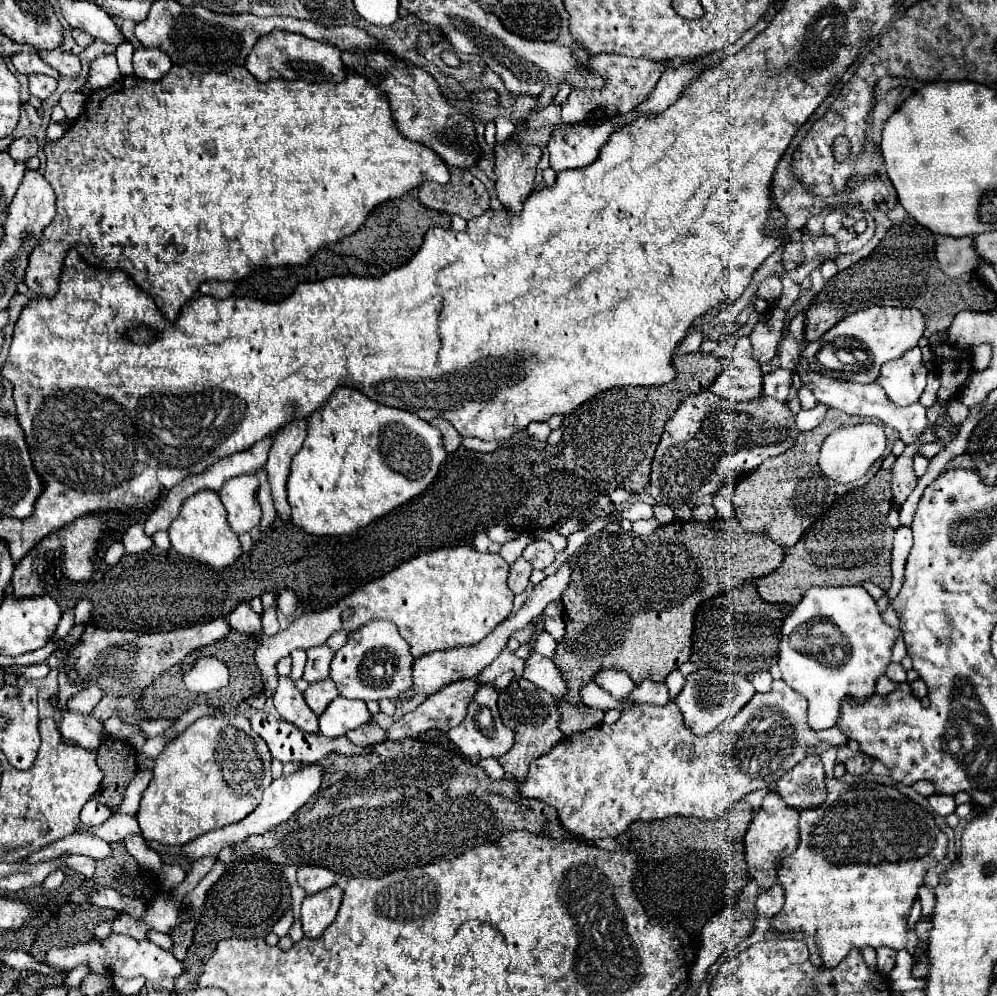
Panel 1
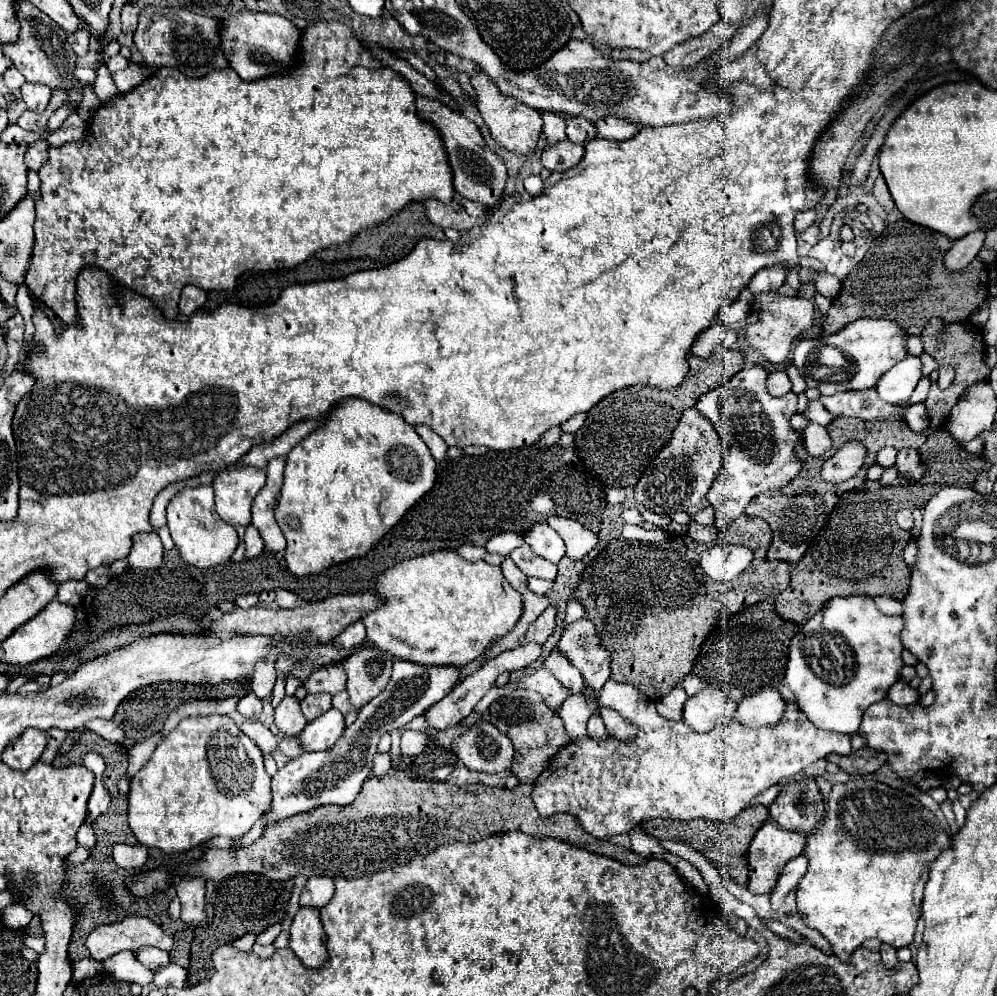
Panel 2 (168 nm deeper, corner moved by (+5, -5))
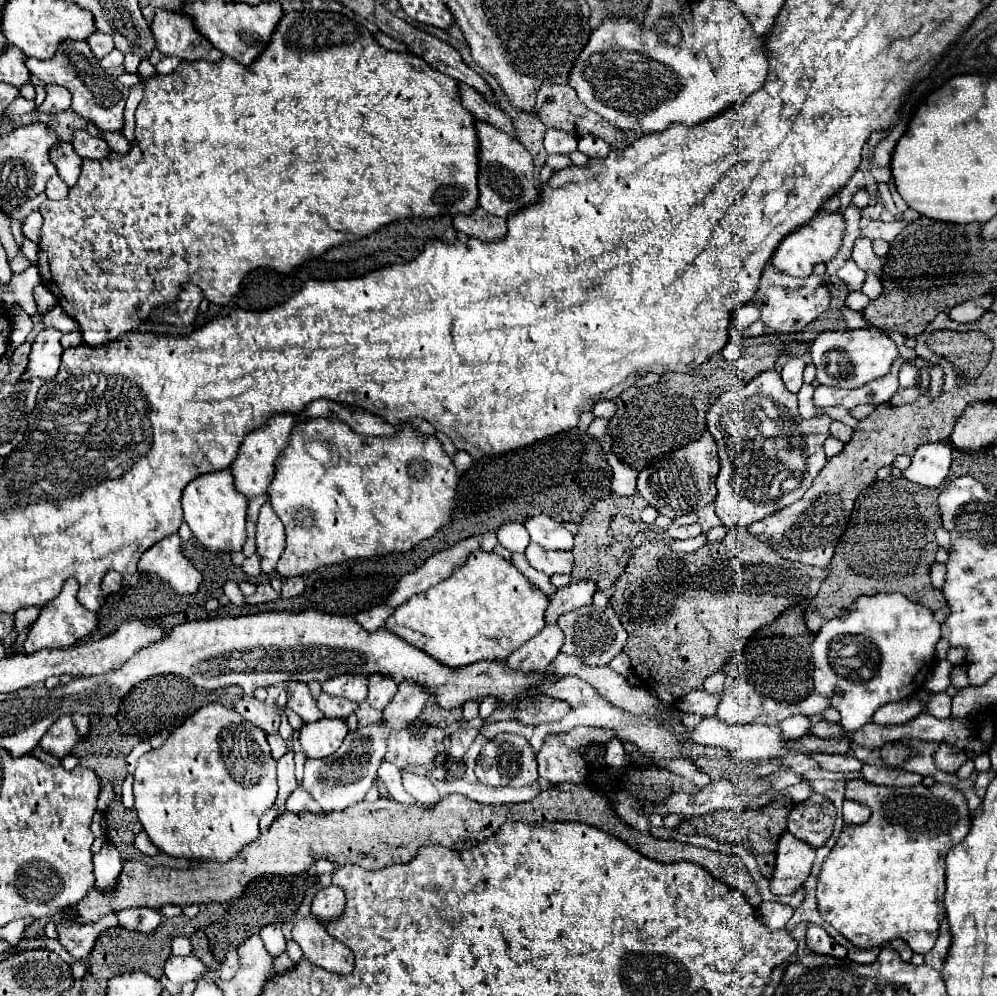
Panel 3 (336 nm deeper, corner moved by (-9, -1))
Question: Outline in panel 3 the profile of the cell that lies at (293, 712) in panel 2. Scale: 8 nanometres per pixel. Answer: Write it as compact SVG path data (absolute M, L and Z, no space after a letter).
M290 682L286 684L286 692L288 692L288 706L306 722L316 722L322 716L322 712L316 706L316 700L310 696L310 690L304 682Z

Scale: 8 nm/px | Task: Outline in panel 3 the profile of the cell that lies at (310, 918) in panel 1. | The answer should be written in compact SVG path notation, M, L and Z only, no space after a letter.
M308 916L296 922L292 928L292 938L314 966L340 976L348 976L354 970L354 954L350 948L334 940L316 918Z

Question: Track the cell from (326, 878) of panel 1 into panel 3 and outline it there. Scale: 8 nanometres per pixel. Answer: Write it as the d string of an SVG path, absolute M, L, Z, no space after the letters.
M328 886L316 894L312 902L312 916L324 924L340 918L344 914L344 906L346 906L346 898L342 888Z

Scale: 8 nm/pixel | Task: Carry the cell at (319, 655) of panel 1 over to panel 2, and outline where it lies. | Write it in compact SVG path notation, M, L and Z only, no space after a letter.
M328 664L328 668L314 668L312 676L304 682L304 688L308 694L318 694L318 692L328 692L336 694L344 690L346 684L346 674L340 664Z

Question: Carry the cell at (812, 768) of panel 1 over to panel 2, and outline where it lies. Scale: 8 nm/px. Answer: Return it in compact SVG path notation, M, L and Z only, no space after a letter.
M814 778L788 782L768 806L770 818L784 830L810 834L824 816L824 798Z

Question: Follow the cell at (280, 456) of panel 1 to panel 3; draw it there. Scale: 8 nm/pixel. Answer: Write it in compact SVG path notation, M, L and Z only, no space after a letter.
M266 502L260 508L260 516L256 524L256 554L260 556L260 568L264 574L274 572L276 562L284 552L284 546L286 546L284 526L270 508L270 502Z

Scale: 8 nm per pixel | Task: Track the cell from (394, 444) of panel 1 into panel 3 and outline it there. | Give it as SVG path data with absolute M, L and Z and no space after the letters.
M306 420L290 432L288 444L282 456L278 456L276 478L268 488L270 504L286 532L286 548L276 564L276 572L282 578L298 578L330 564L406 552L452 520L456 486L458 474L442 444L434 436L420 438L410 424L400 426L394 438L380 438L360 436L338 420Z

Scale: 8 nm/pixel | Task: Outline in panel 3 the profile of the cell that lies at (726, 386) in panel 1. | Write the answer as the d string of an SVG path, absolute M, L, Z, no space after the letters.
M776 370L758 374L742 390L722 394L706 420L720 456L714 506L728 530L746 528L800 500L826 464L824 442L832 436L832 418L826 414L802 418L796 394L784 388Z

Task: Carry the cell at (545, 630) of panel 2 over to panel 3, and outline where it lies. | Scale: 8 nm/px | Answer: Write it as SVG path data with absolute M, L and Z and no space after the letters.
M580 580L580 582L568 584L564 588L558 588L550 596L550 604L546 610L546 622L556 624L554 620L558 620L560 614L578 610L584 604L592 604L592 596L596 590L598 590L598 586L594 580Z

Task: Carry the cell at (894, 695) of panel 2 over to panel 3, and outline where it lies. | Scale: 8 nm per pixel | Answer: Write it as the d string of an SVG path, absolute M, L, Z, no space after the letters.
M928 694L926 700L926 706L928 706L928 712L936 718L948 718L950 716L950 708L952 708L952 698L948 694Z

